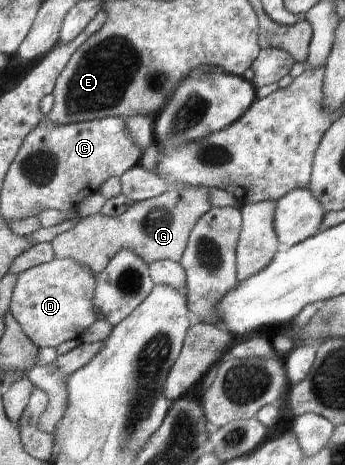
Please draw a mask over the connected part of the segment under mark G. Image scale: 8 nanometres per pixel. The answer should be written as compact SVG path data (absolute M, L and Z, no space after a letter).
M169 189L156 198L135 202L123 215L96 214L83 218L72 229L59 235L53 246L61 258L74 258L92 268L95 275L103 274L121 250L132 250L149 265L158 260L181 262L192 236L193 227L212 210L208 189Z

